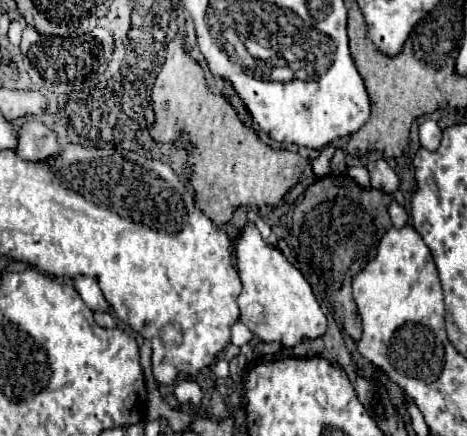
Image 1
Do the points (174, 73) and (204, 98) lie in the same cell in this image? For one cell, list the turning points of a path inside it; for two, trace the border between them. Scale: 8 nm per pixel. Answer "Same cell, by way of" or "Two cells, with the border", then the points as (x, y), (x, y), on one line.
Same cell, by way of (186, 84)

